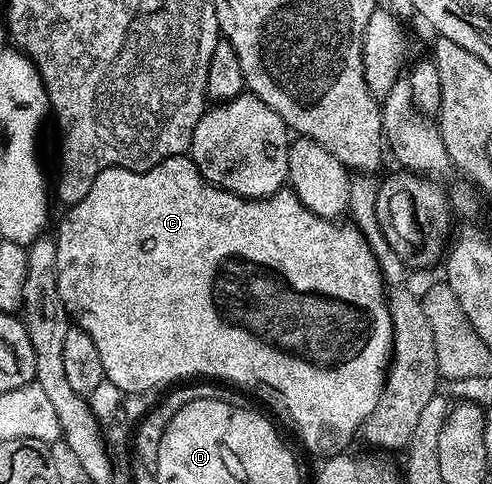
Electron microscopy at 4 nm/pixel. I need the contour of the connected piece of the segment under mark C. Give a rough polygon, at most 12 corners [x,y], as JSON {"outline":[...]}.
{"outline":[[187,154],[107,167],[58,293],[123,393],[205,375],[349,450],[380,263]]}

